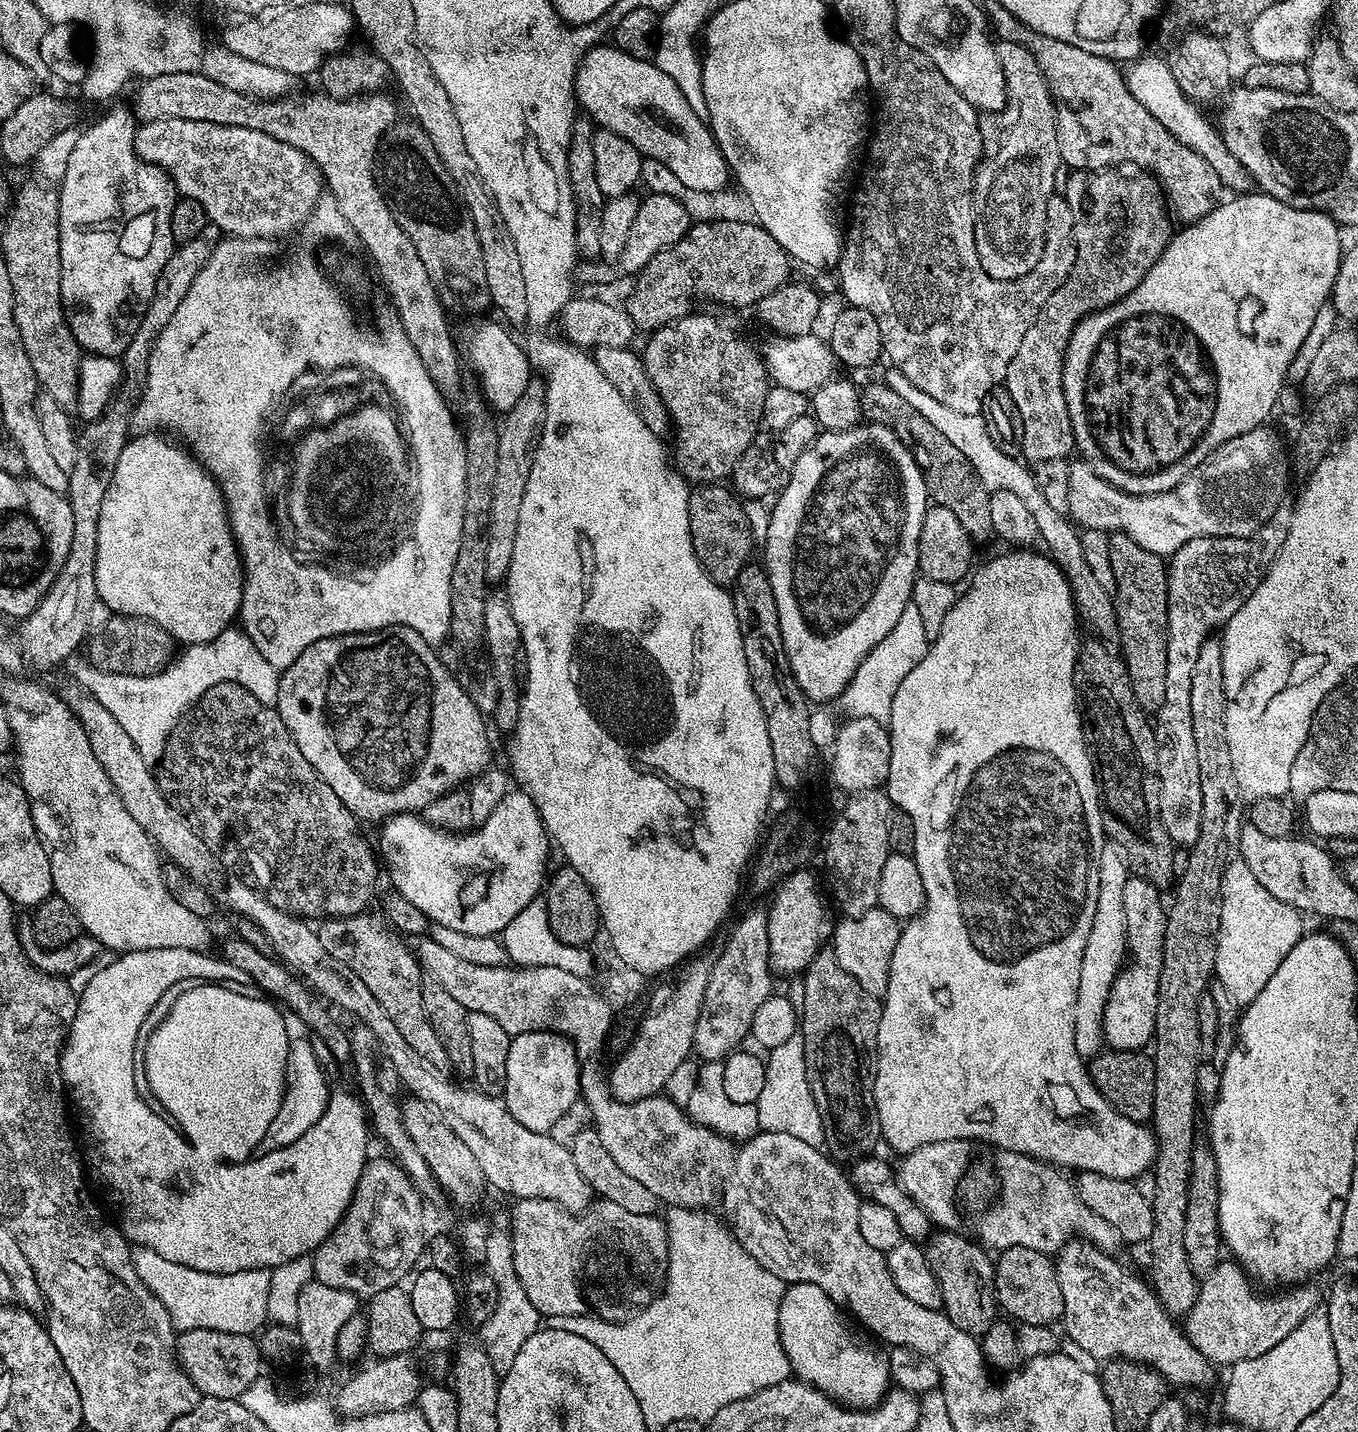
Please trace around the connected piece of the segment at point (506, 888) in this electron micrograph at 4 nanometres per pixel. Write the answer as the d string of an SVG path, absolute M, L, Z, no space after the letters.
M519 790L508 791L502 798L502 802L498 802L498 806L494 806L494 814L490 814L486 818L486 822L479 824L475 830L457 832L455 834L445 832L443 828L435 828L434 825L428 824L423 818L416 814L393 816L383 821L381 828L384 829L380 832L380 848L378 844L378 852L382 857L382 864L388 867L388 876L392 879L391 887L402 898L406 898L406 902L410 902L410 906L416 906L418 910L422 910L422 914L427 916L432 924L450 926L450 930L462 930L462 934L496 936L497 934L503 933L504 928L510 926L512 919L517 916L523 908L530 906L530 902L537 899L545 887L546 873L549 871L548 848L550 849L550 841L548 839L548 831L544 828L544 823L538 814L538 810L534 806L534 802L525 792Z

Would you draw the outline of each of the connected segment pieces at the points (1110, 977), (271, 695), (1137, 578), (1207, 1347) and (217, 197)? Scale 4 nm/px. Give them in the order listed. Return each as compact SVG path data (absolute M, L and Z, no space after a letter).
M1106 842L1102 846L1102 854L1098 854L1098 906L1094 910L1094 922L1090 922L1090 934L1086 938L1086 950L1082 954L1082 974L1078 978L1078 1002L1074 1006L1074 1046L1078 1050L1078 1054L1082 1058L1091 1058L1101 1051L1104 1044L1104 1011L1106 1010L1106 1002L1108 1001L1108 995L1112 989L1112 984L1116 980L1116 976L1120 973L1120 969L1124 967L1126 963L1126 957L1128 956L1128 935L1126 934L1126 909L1122 906L1122 897L1124 890L1126 890L1126 882L1130 878L1128 870L1128 863L1126 858L1122 854L1122 850L1117 844Z
M239 627L222 630L218 638L205 644L189 644L183 651L181 656L179 653L161 672L155 672L152 676L110 674L87 662L81 662L76 668L79 687L118 720L118 726L126 730L130 742L134 742L142 758L149 762L159 761L174 725L193 704L199 702L210 686L234 684L250 690L250 694L254 694L254 698L263 704L275 705L278 698L278 669L258 654L258 646L254 646L254 642L250 642L248 635Z
M1114 532L1108 538L1110 554L1110 570L1114 570L1116 590L1116 621L1118 622L1119 647L1122 659L1128 668L1130 686L1134 690L1134 698L1145 710L1159 710L1162 702L1166 702L1166 646L1168 645L1168 570L1165 561L1158 554L1138 546L1134 538L1125 532Z
M1232 1258L1221 1259L1215 1270L1199 1285L1194 1306L1183 1317L1182 1331L1188 1337L1188 1341L1203 1356L1212 1361L1213 1365L1231 1366L1242 1362L1243 1359L1256 1358L1260 1354L1266 1354L1268 1350L1273 1350L1274 1346L1290 1337L1290 1334L1298 1329L1299 1324L1318 1308L1322 1300L1322 1292L1319 1292L1312 1282L1300 1282L1287 1290L1277 1291L1280 1293L1270 1297L1269 1300L1264 1300L1259 1290L1261 1291L1250 1279L1248 1273Z
M158 118L137 127L134 150L138 158L164 169L180 196L194 198L206 210L209 221L229 237L267 240L300 227L313 217L324 192L319 169L304 152L288 143L242 126L218 126L214 122L190 122L190 118Z

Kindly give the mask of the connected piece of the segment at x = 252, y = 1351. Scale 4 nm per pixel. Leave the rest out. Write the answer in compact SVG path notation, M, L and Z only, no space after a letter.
M193 1326L189 1332L180 1332L176 1341L176 1359L190 1378L201 1397L213 1396L235 1400L247 1388L261 1379L262 1357L255 1339L240 1332L219 1332L216 1326Z

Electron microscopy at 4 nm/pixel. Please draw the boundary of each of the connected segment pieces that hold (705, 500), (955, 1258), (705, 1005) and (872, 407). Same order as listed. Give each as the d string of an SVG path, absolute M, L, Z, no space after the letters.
M713 482L693 487L688 493L688 517L698 562L715 584L731 586L753 559L754 543L743 503L731 491L728 493L724 486L723 483Z
M936 1230L927 1237L924 1257L934 1274L934 1278L939 1282L942 1290L942 1311L962 1330L966 1330L971 1336L983 1337L984 1333L992 1328L998 1320L998 1305L996 1302L996 1289L994 1281L996 1279L996 1266L993 1257L985 1251L979 1243L967 1240L964 1236L959 1236L956 1230Z
M763 907L756 908L753 912L748 912L736 924L736 929L728 936L728 941L724 944L724 949L720 952L720 957L715 957L710 974L710 982L706 986L706 994L702 998L702 1010L698 1014L698 1026L694 1026L694 1038L692 1046L695 1055L701 1061L710 1060L723 1061L733 1052L741 1047L740 1044L745 1039L749 1039L754 1022L754 1014L766 998L773 995L772 980L774 973L770 962L770 938L768 937L768 913Z
M882 380L872 382L861 389L861 417L871 424L894 430L899 440L912 449L912 456L926 482L928 499L937 507L949 510L952 519L961 523L971 539L980 544L993 537L989 498L991 493L977 478L976 472L966 462L966 456L955 449L949 441L910 402L904 401Z

